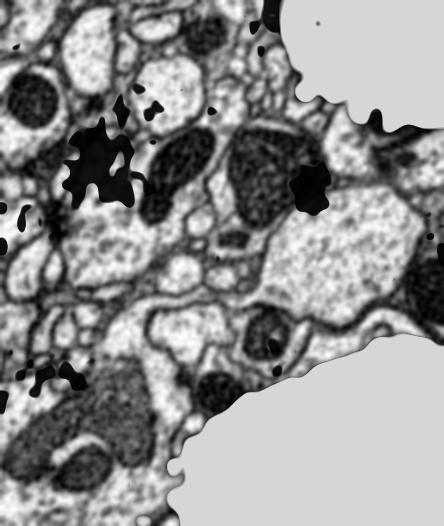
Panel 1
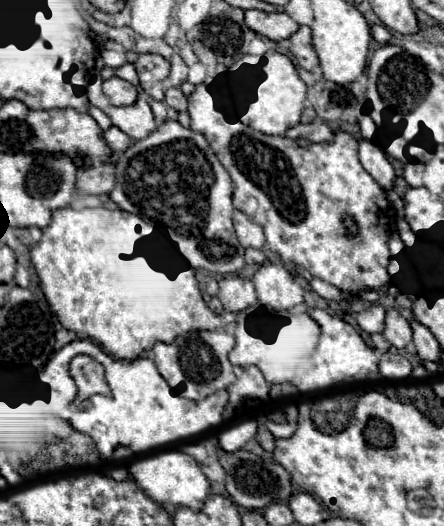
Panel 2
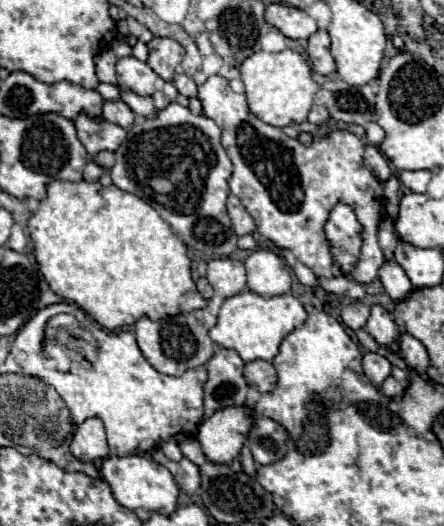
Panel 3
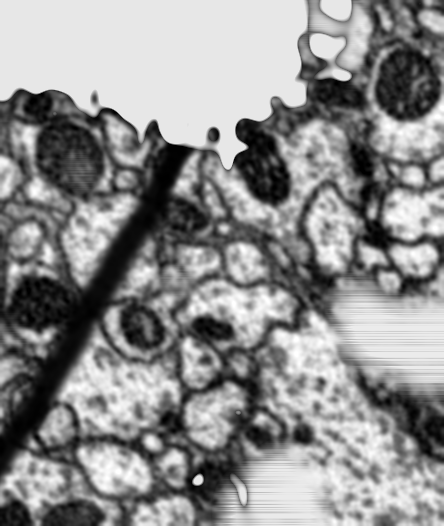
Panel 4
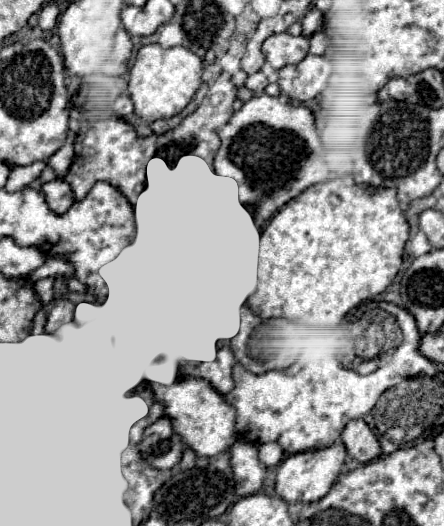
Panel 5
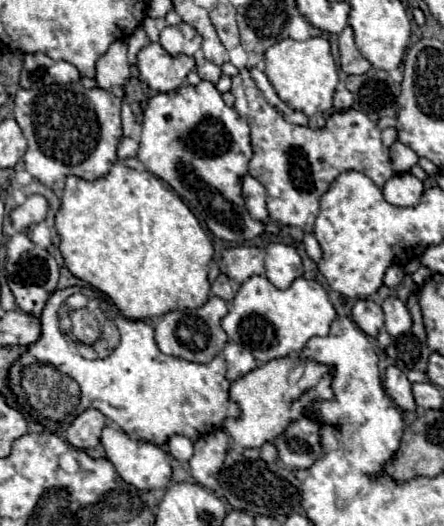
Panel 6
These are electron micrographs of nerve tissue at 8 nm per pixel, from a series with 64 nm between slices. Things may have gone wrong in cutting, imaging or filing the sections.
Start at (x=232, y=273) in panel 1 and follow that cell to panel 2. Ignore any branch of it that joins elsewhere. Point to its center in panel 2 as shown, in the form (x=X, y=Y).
(x=237, y=294)

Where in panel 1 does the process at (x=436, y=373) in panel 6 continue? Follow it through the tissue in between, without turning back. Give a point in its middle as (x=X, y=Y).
(x=40, y=344)

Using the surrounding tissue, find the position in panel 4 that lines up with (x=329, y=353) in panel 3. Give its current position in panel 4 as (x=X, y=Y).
(x=317, y=348)

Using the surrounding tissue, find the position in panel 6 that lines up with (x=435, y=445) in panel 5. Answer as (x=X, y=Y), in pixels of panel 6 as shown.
(x=15, y=429)

